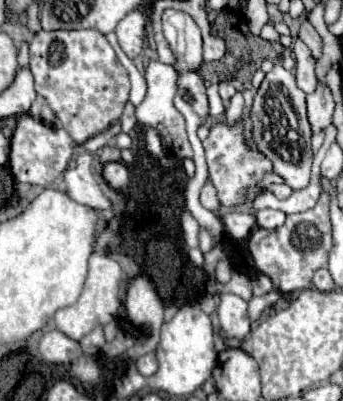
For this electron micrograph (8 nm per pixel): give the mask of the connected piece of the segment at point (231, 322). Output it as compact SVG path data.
M231 292L219 294L219 322L221 322L221 336L215 342L215 352L221 352L227 348L227 338L243 340L249 330L249 316L247 316L247 302Z

